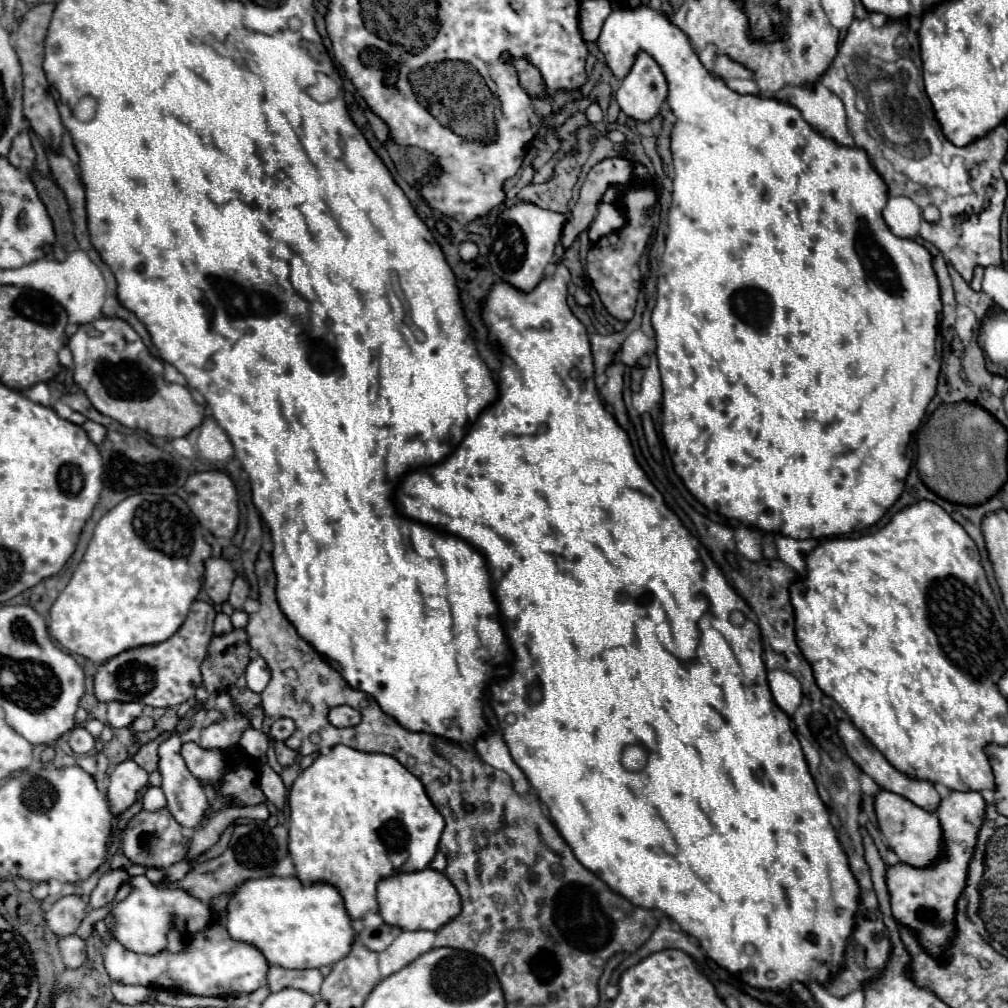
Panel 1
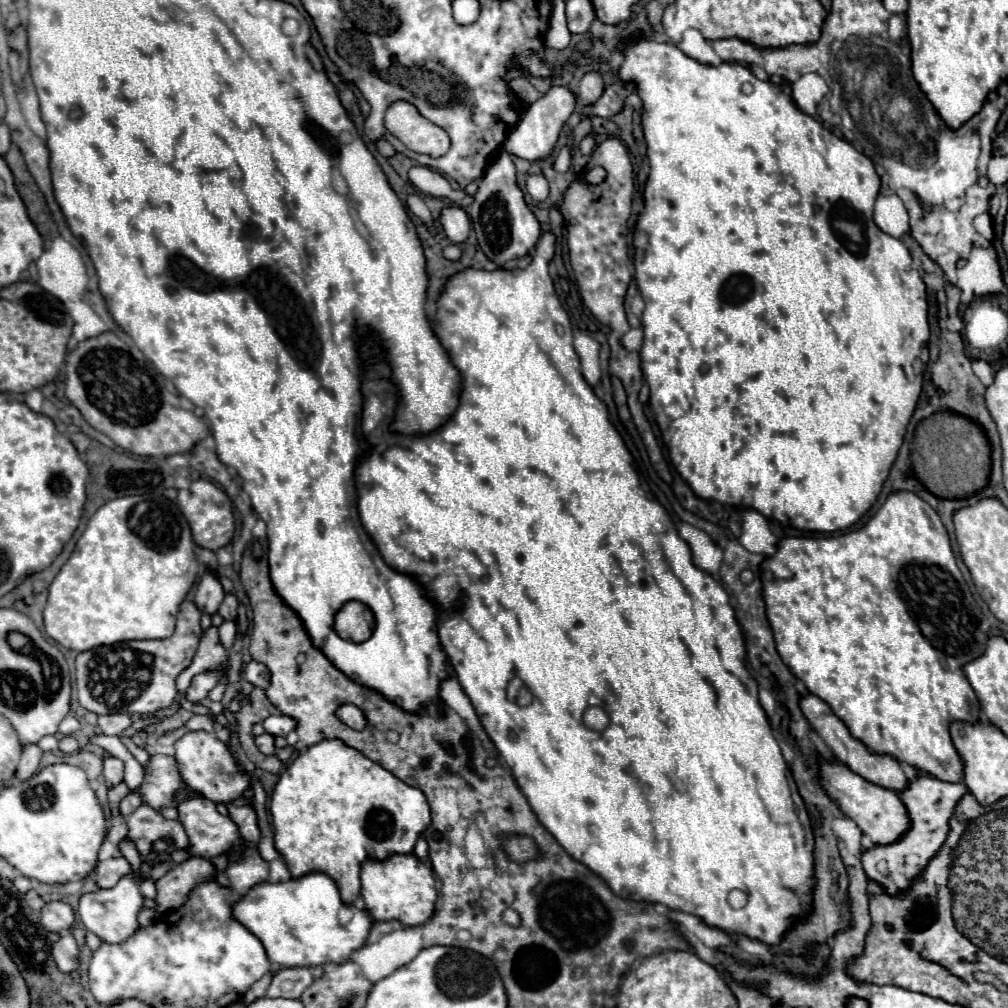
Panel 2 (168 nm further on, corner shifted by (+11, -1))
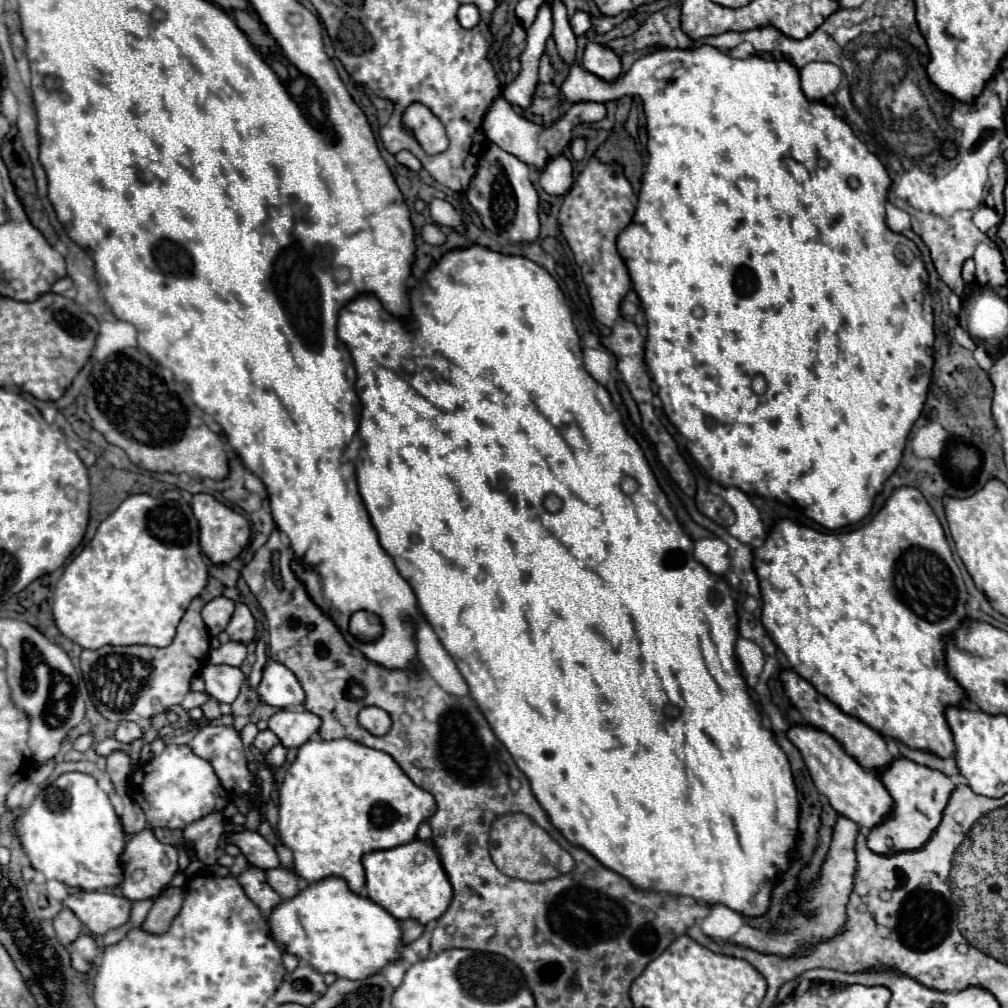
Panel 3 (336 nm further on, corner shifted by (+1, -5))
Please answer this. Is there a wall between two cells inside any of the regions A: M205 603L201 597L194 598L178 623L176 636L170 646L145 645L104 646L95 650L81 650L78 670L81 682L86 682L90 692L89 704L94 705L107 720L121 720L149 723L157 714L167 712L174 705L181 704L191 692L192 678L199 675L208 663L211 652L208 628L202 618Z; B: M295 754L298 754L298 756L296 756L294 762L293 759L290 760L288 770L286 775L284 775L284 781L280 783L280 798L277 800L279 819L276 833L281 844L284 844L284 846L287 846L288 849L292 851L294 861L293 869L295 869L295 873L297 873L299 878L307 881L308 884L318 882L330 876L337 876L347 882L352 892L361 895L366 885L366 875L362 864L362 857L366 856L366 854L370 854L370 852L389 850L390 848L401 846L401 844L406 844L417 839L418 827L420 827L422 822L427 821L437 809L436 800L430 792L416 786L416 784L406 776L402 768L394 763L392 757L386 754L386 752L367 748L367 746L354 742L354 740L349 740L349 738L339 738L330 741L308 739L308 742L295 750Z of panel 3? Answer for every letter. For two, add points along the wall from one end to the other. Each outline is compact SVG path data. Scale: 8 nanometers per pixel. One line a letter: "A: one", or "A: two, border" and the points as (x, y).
A: one
B: one

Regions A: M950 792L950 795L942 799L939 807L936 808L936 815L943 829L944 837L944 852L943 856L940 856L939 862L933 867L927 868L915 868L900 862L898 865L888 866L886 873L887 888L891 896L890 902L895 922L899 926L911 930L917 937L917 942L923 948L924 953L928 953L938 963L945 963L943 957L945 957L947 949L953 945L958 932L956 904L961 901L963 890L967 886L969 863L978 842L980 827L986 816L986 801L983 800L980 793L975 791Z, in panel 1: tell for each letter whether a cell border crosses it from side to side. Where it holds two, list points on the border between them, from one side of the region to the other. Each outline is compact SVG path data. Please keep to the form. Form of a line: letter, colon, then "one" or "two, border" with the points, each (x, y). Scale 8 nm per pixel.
A: one

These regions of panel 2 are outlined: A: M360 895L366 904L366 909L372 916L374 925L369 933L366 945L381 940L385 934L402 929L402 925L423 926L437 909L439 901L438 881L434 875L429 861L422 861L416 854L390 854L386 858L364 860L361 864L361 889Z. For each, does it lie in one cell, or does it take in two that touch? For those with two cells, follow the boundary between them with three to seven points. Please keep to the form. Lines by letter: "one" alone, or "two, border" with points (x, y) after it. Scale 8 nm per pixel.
A: two, border (375, 921), (397, 919), (402, 924)

